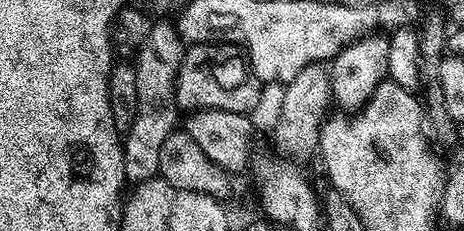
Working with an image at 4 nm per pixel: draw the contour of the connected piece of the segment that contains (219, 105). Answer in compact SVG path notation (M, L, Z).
M211 41L192 44L184 54L184 63L175 75L176 105L190 108L211 108L229 110L247 115L258 102L261 83L250 76L250 66L241 47L212 46Z

